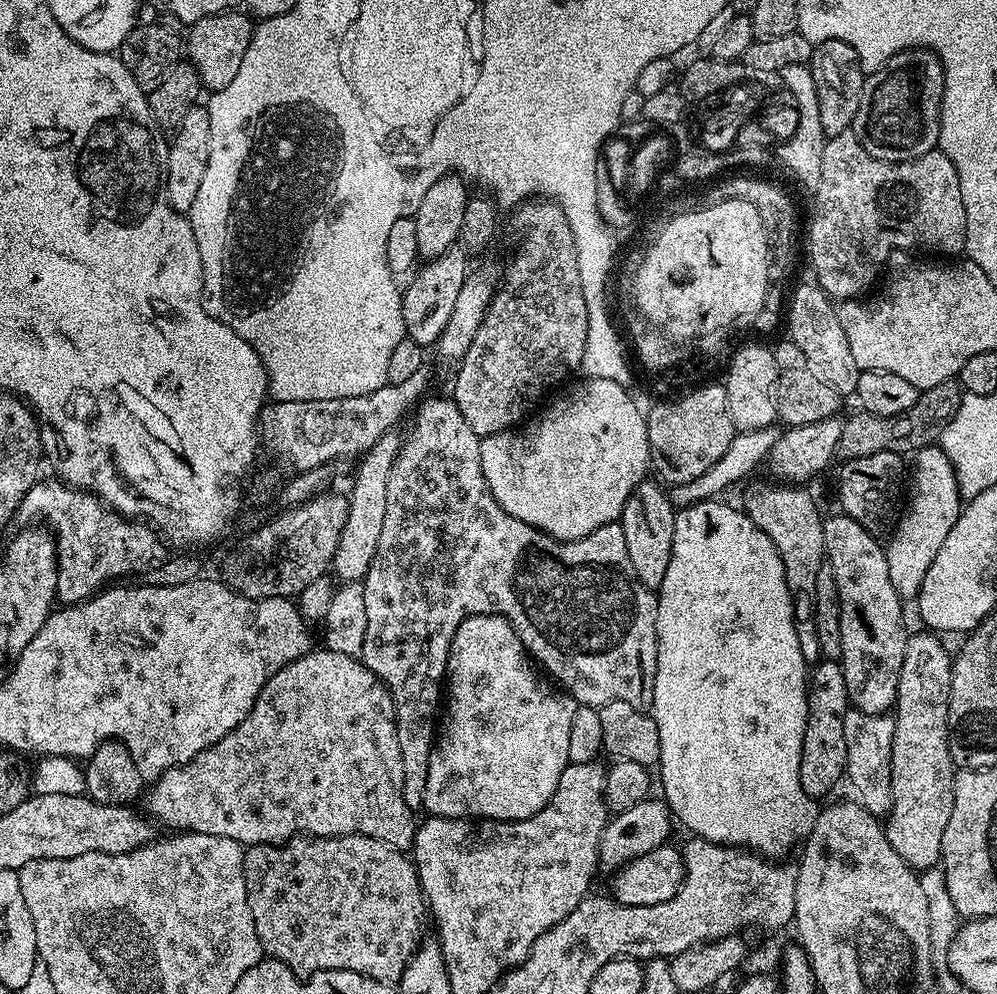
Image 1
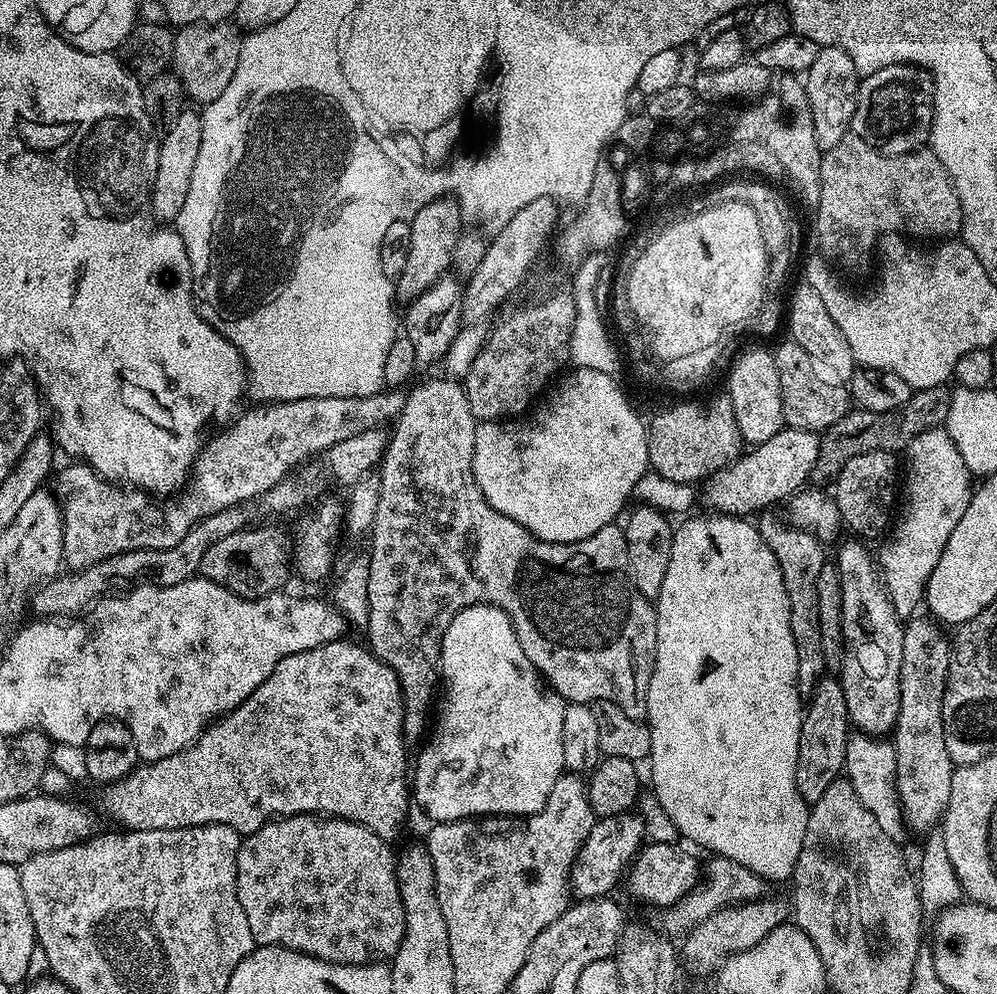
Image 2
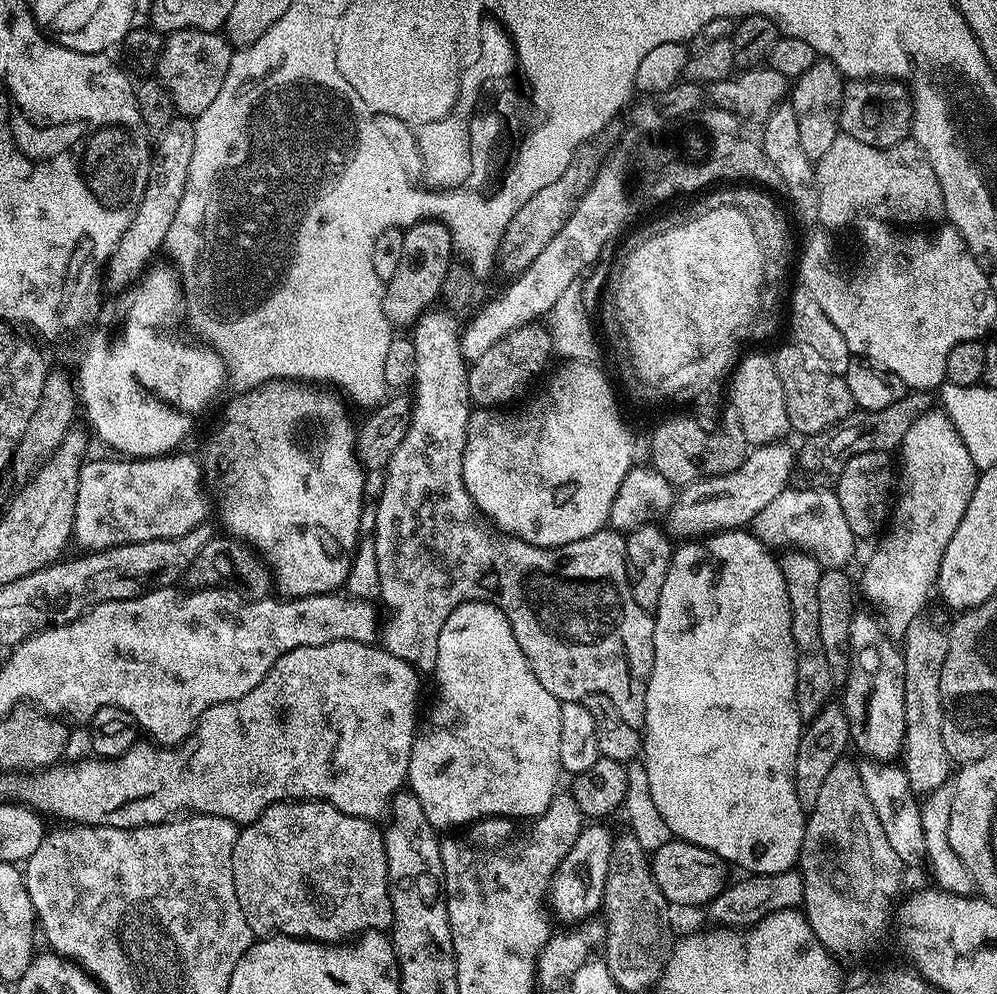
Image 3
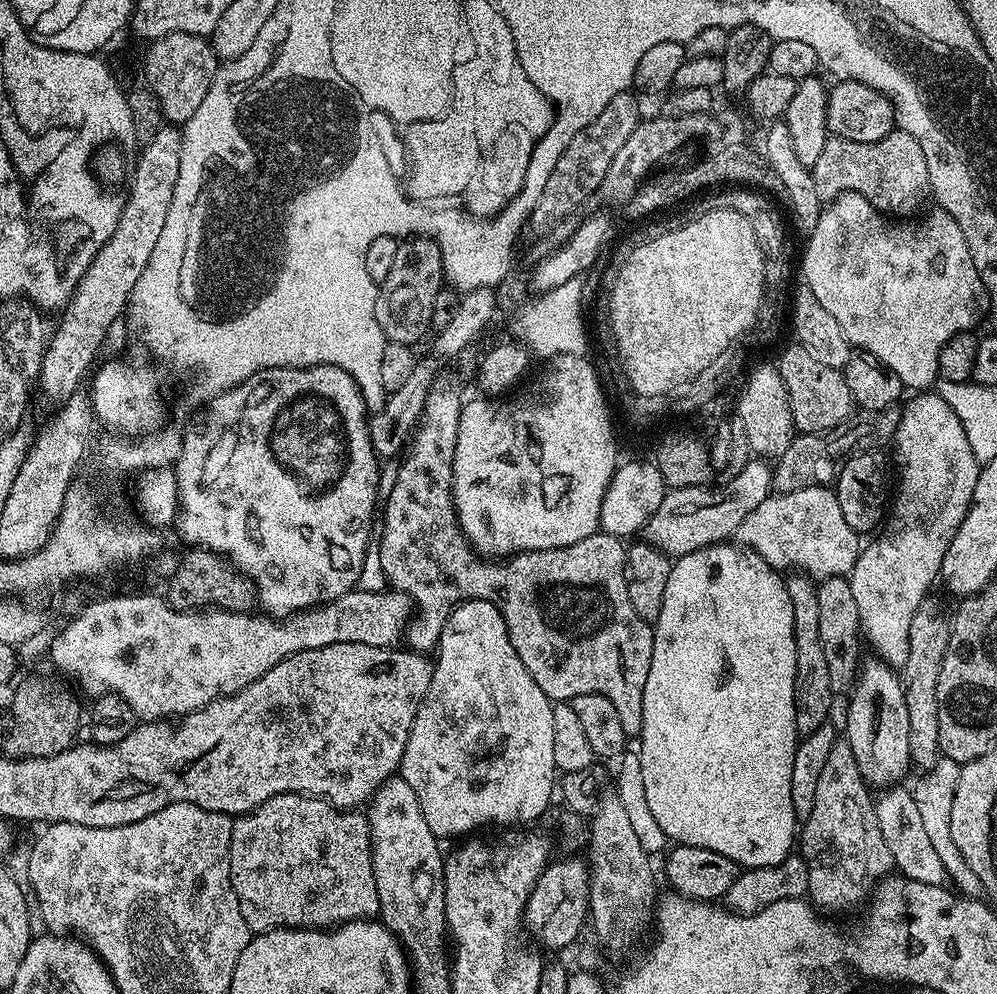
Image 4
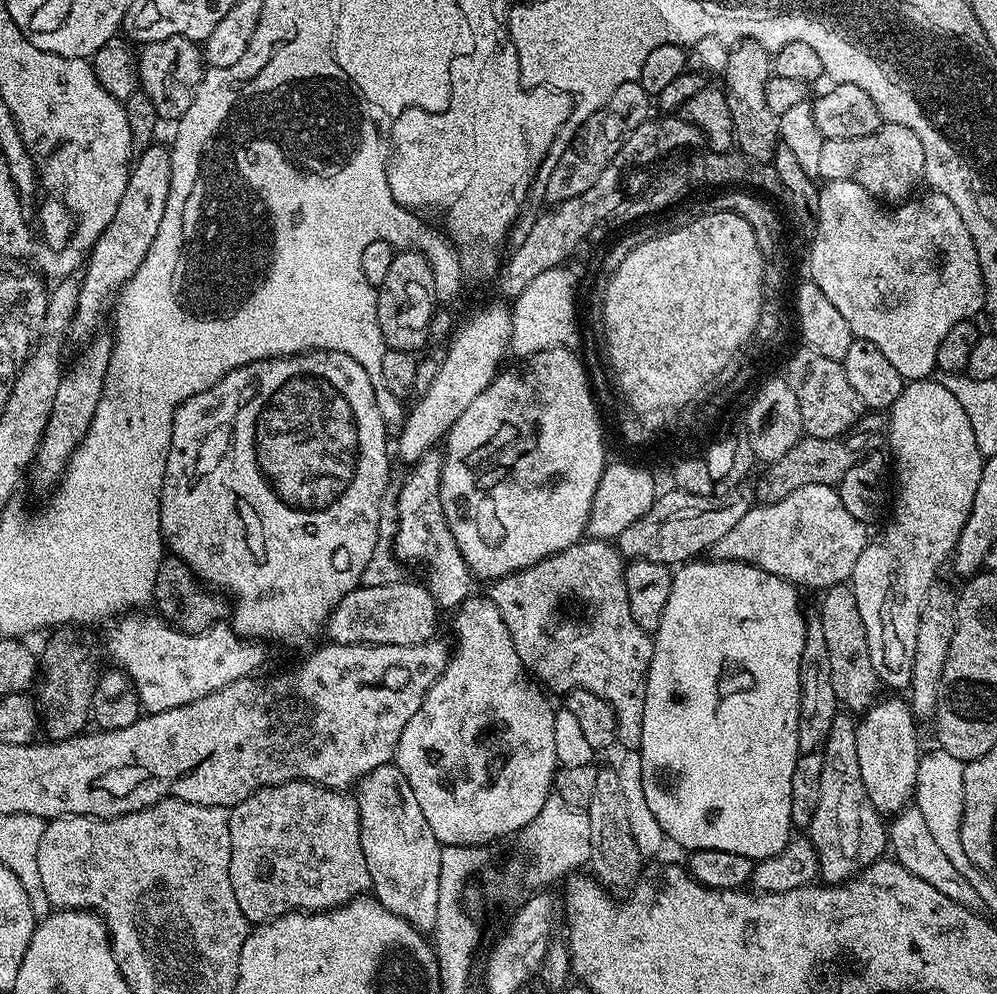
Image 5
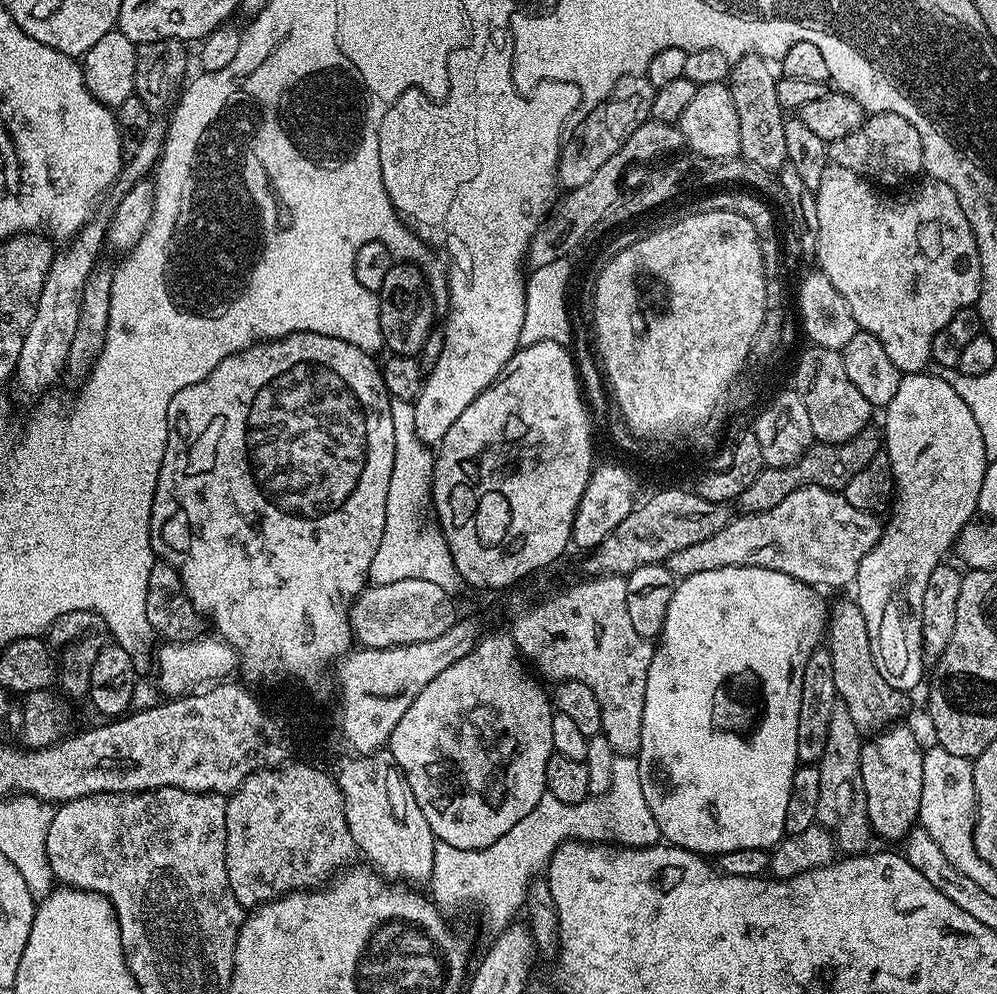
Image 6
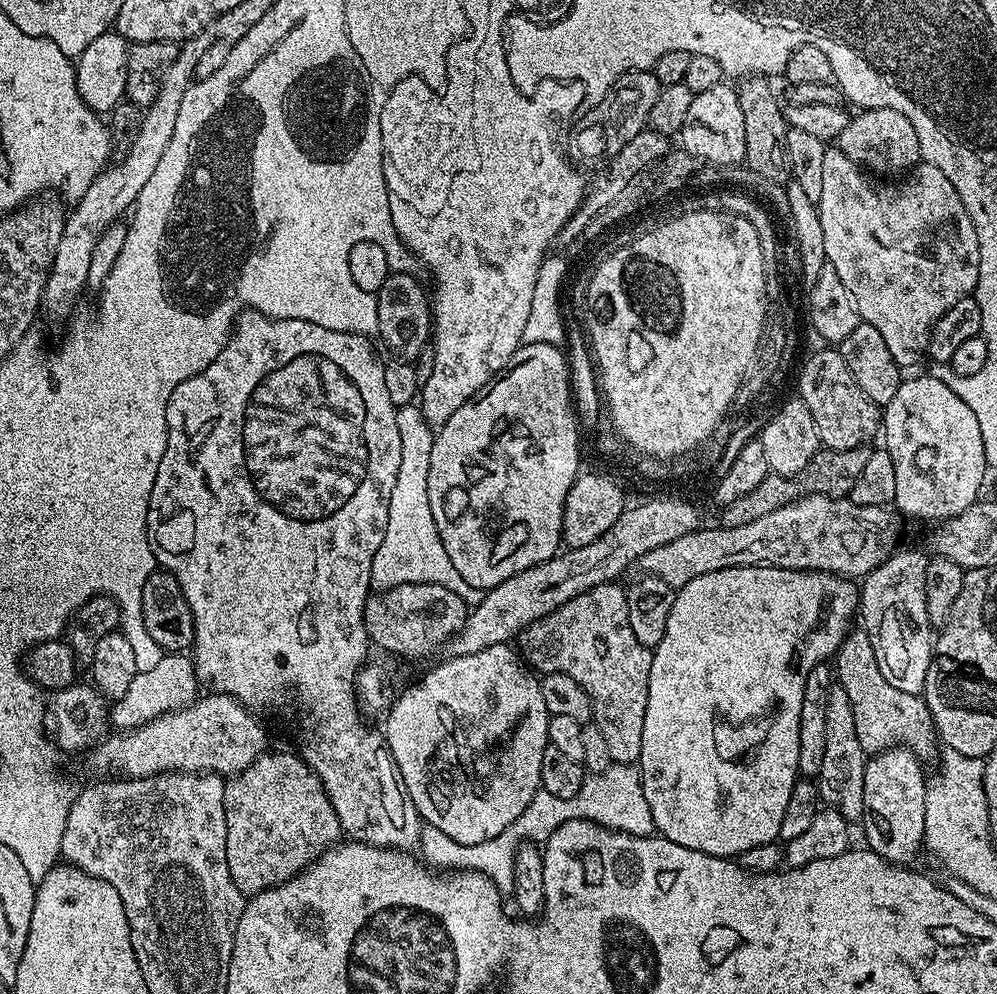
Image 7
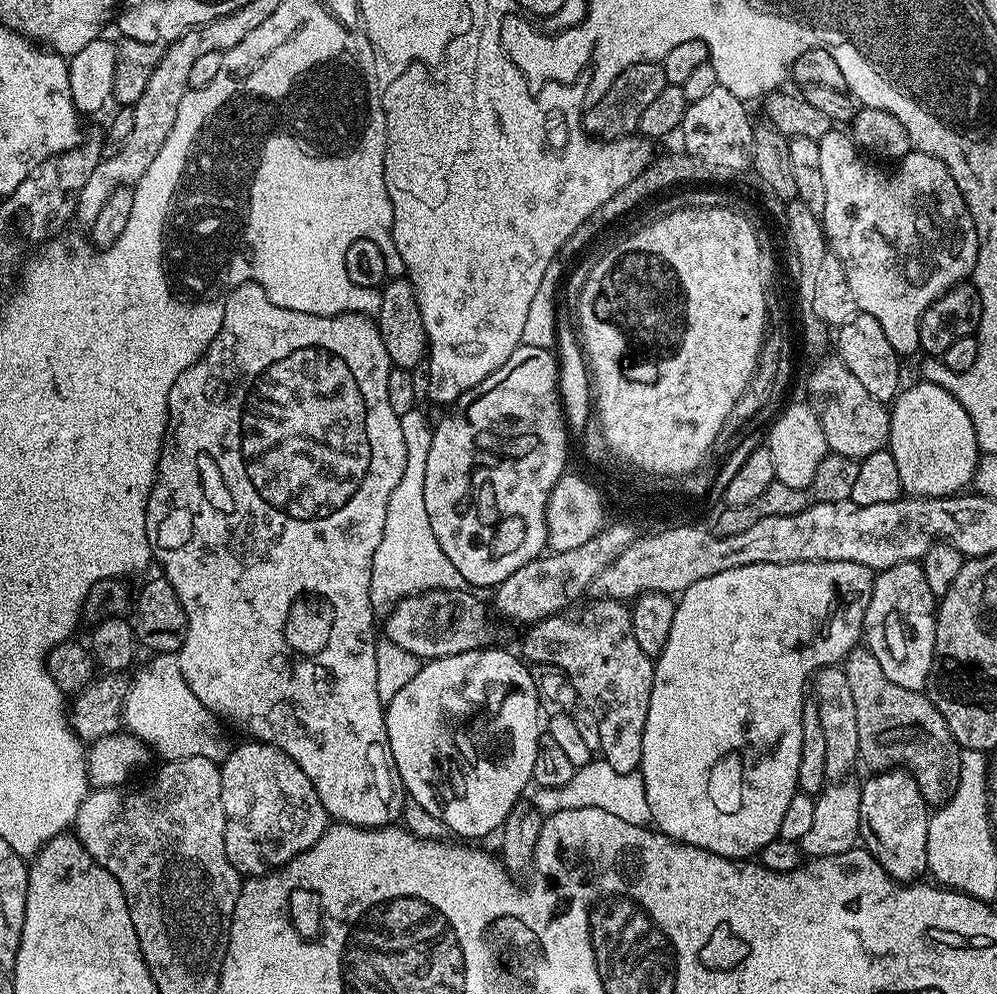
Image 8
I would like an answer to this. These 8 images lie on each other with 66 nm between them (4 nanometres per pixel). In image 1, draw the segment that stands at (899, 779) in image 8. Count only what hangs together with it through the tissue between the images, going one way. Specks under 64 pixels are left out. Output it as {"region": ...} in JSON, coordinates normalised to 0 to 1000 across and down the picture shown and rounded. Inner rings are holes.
{"region":[[[838,518],[825,520],[826,557],[837,573],[837,586],[841,586],[845,638],[842,667],[849,682],[851,707],[860,716],[885,720],[898,709],[905,662],[913,639],[912,633],[907,633],[905,601],[897,594],[897,586],[893,586],[888,548],[861,529],[857,521]]]}

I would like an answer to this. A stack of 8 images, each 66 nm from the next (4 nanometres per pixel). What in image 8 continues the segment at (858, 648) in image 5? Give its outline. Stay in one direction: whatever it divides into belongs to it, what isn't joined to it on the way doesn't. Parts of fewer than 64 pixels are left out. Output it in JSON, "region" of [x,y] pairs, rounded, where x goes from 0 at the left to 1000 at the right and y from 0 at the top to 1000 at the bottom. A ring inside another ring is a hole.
{"region":[[[860,650],[847,661],[845,671],[861,717],[863,765],[876,778],[905,773],[921,787],[932,810],[942,811],[953,804],[961,789],[963,749],[953,738],[949,722],[926,695],[909,694],[885,678],[881,662],[870,651]]]}

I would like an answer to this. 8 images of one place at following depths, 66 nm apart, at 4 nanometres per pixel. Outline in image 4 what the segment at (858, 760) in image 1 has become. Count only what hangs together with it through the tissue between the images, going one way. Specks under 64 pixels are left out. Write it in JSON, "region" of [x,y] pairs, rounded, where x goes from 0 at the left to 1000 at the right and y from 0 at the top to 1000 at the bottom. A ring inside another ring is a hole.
{"region":[[[891,791],[884,801],[878,802],[881,835],[885,835],[885,843],[893,854],[898,876],[917,887],[929,887],[933,891],[948,892],[952,888],[949,871],[941,864],[937,851],[933,851],[933,842],[926,831],[925,819],[921,815],[921,807],[917,807],[914,796],[907,791]]]}

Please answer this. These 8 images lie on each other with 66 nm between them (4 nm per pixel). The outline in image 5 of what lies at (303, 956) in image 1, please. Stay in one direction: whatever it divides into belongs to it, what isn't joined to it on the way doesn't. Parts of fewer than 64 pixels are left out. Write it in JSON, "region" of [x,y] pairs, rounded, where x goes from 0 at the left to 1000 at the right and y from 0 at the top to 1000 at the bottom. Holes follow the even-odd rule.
{"region":[[[292,785],[260,793],[251,803],[239,807],[229,819],[231,827],[231,891],[239,903],[239,915],[250,931],[266,930],[289,918],[324,918],[339,913],[373,892],[367,859],[361,846],[361,820],[356,804],[335,793]]]}

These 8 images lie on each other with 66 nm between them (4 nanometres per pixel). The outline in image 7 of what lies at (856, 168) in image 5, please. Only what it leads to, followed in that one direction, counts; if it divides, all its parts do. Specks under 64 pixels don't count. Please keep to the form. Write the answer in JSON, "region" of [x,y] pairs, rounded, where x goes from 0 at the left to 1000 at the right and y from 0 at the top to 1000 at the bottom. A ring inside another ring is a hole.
{"region":[[[893,107],[868,109],[858,115],[860,117],[856,116],[852,120],[849,131],[845,131],[841,142],[841,152],[849,155],[849,159],[875,175],[907,175],[924,164],[921,135],[917,135],[917,127],[909,115],[893,111]]]}

